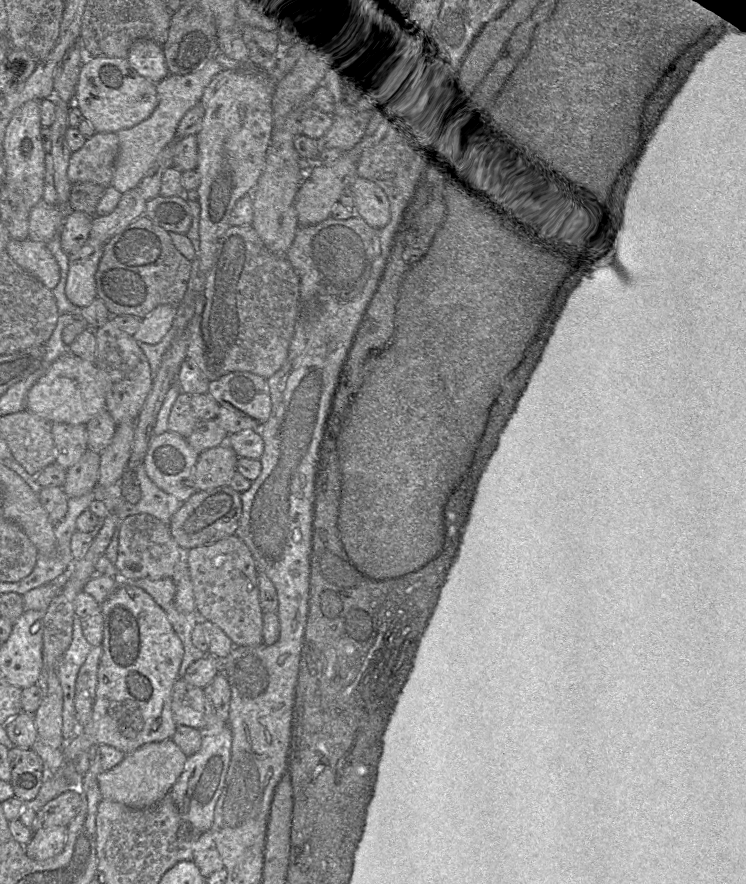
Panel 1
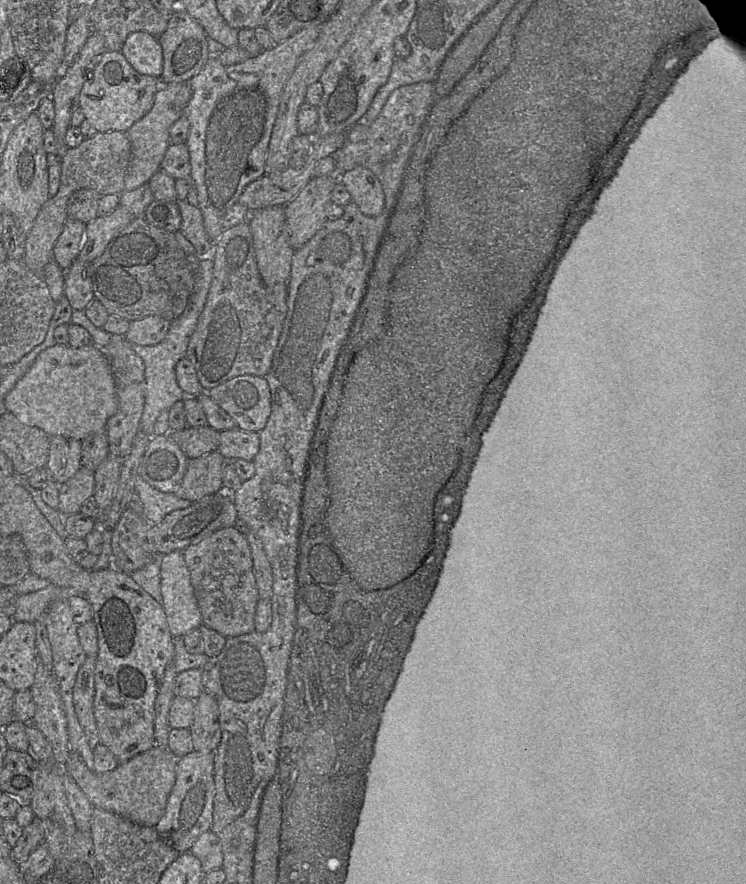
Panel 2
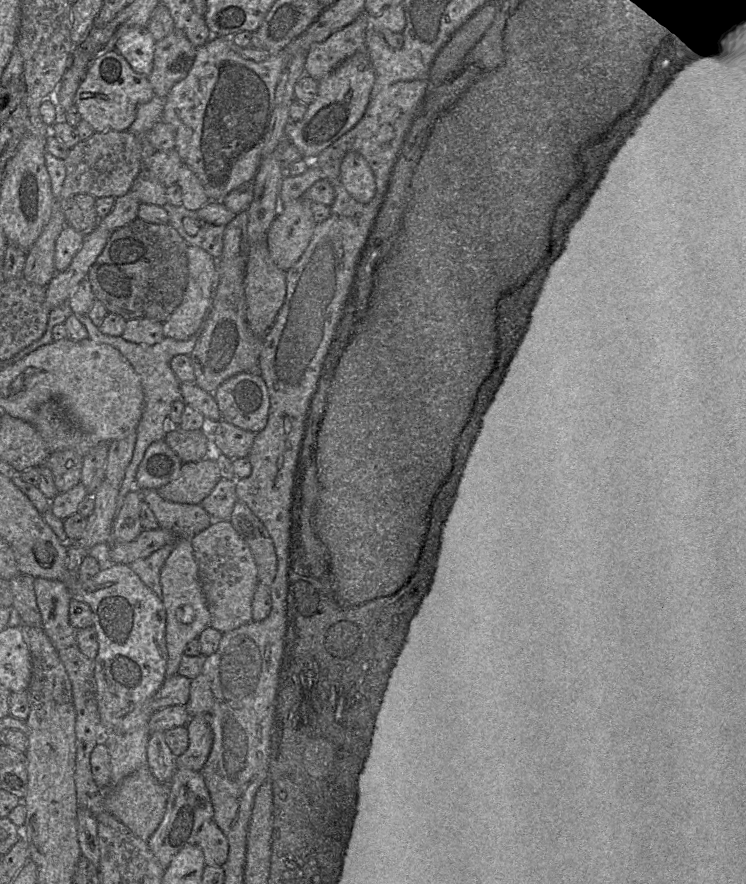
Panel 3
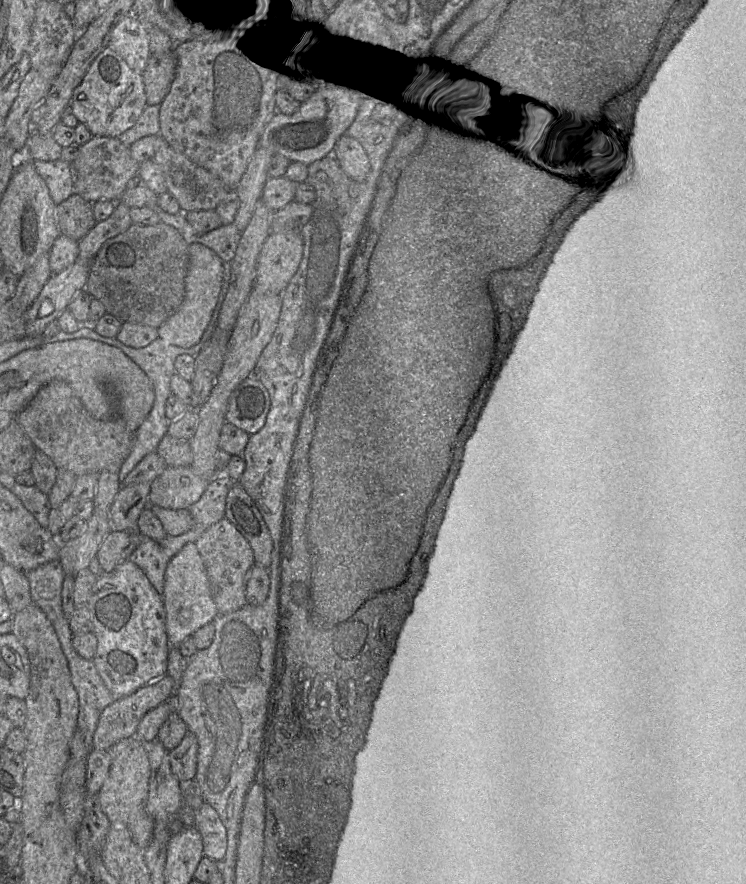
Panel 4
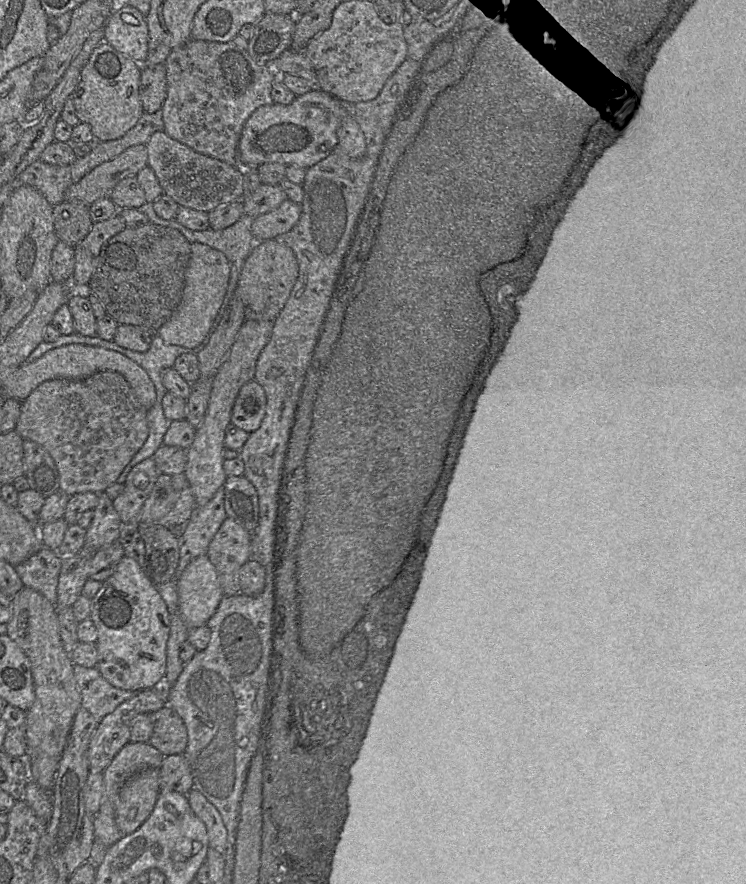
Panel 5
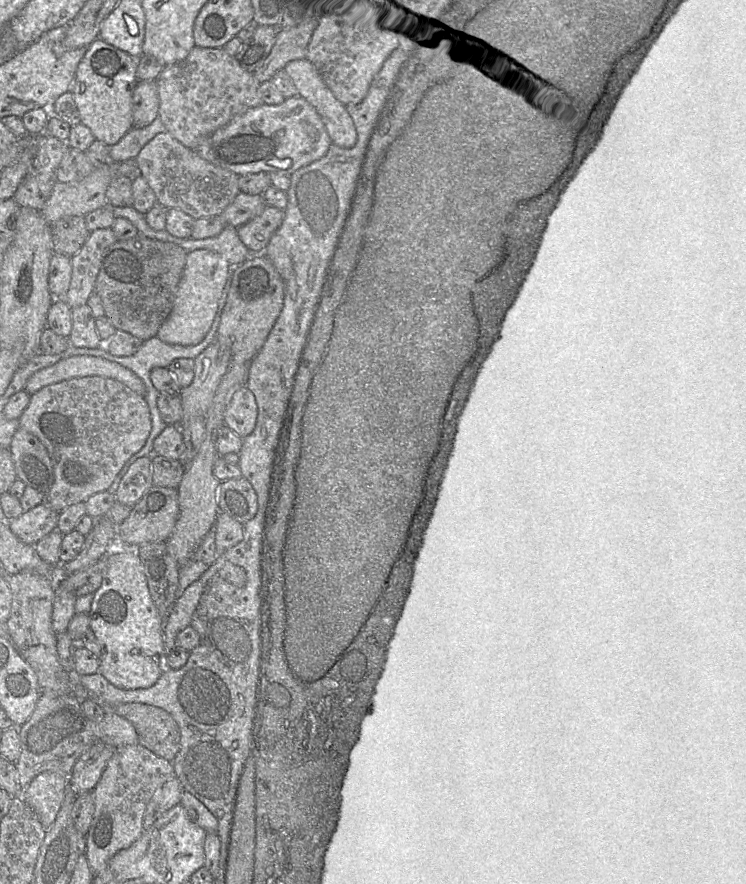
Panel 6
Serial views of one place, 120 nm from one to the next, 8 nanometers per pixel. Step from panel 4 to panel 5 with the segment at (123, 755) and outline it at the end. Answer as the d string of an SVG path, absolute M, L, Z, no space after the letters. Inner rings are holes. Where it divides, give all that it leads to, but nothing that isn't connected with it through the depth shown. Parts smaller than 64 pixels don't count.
M146 769L130 778L116 799L115 820L124 834L138 830L151 815L160 794L160 769Z

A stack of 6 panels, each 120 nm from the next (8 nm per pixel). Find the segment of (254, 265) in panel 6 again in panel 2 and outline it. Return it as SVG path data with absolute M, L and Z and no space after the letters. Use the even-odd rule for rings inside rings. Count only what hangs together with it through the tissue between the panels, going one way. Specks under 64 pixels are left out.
M336 176L314 177L290 202L283 206L288 240L294 250L308 242L325 223L324 208L328 203L332 203L331 193L337 182Z

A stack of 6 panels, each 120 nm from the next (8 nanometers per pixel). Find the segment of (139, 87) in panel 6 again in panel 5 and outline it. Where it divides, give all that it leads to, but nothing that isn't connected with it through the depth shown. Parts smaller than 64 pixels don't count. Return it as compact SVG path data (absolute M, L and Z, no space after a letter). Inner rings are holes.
M165 63L142 65L139 95L144 112L151 114L162 109L167 97Z

